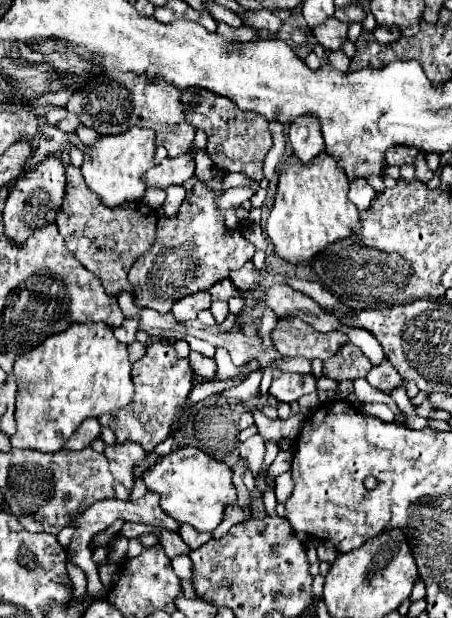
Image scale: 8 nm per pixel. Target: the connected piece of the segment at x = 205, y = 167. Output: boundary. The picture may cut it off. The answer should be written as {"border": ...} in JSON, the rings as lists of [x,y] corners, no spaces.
{"border":[[[198,151],[196,153],[196,177],[200,179],[200,181],[208,181],[210,177],[210,173],[214,173],[214,171],[218,171],[218,169],[214,169],[212,167],[212,161],[208,159],[208,155],[204,153],[204,151]]]}

